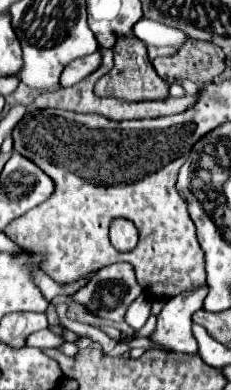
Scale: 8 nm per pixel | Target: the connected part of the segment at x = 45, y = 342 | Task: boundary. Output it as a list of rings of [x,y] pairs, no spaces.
[[[41,330],[27,338],[27,346],[35,346],[35,348],[59,348],[63,344],[65,344],[65,338],[59,334],[53,334],[51,330]]]

